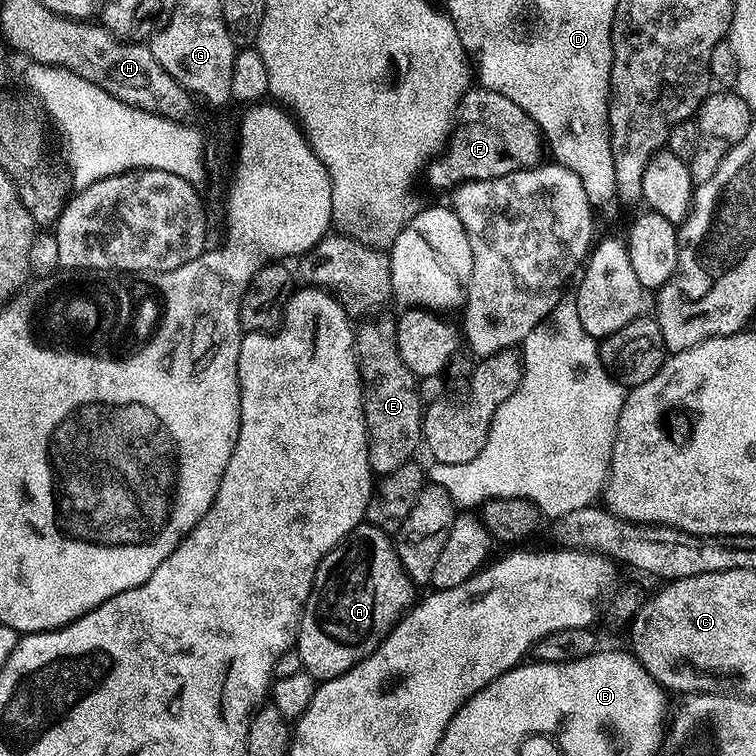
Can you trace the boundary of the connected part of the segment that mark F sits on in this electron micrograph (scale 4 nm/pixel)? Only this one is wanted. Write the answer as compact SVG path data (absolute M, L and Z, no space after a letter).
M472 86L464 93L460 104L456 107L454 123L442 151L435 158L428 160L426 164L428 184L432 188L455 190L474 180L502 178L506 174L514 174L518 170L535 168L542 160L540 148L542 152L540 129L520 106L510 102L510 98L506 98L506 94L498 94L483 86Z

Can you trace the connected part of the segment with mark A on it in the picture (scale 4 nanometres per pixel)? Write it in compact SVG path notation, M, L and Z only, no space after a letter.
M367 522L358 525L348 539L322 558L314 574L312 589L300 615L300 627L296 629L294 650L300 655L301 669L309 672L317 682L346 674L346 670L366 659L380 645L397 620L408 611L414 600L412 591L414 585L398 562L396 545L389 533Z

